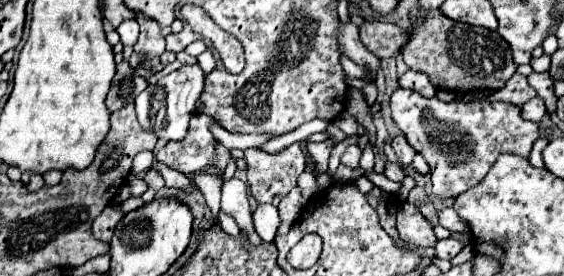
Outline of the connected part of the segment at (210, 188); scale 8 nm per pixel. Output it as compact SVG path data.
M194 175L194 185L202 191L202 195L208 199L208 207L210 207L210 211L212 211L212 215L214 215L214 225L218 225L220 221L218 221L218 211L220 211L220 207L218 207L218 203L220 203L220 199L218 199L218 187L222 187L222 179L218 177L218 175Z

